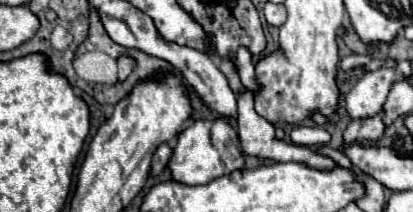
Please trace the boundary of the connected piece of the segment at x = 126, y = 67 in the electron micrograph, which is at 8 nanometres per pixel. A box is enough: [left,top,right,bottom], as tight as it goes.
[117,56,135,82]

